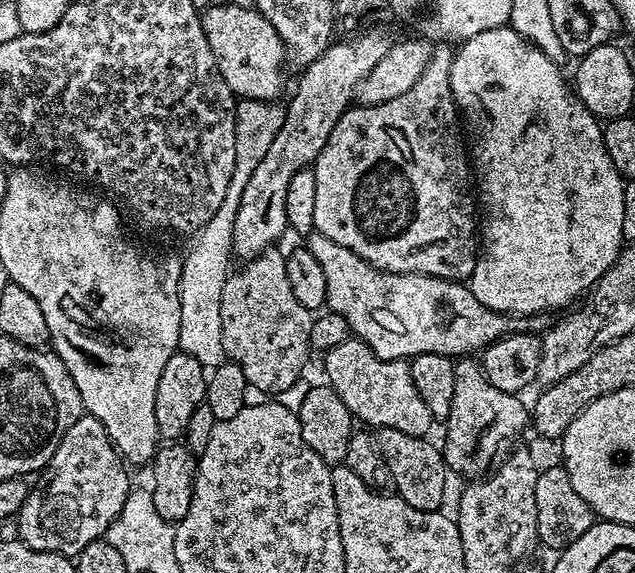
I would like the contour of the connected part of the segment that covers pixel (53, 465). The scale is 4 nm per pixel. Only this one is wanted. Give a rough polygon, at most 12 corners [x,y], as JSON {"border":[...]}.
{"border":[[83,413],[18,509],[33,550],[77,556],[132,483]]}

